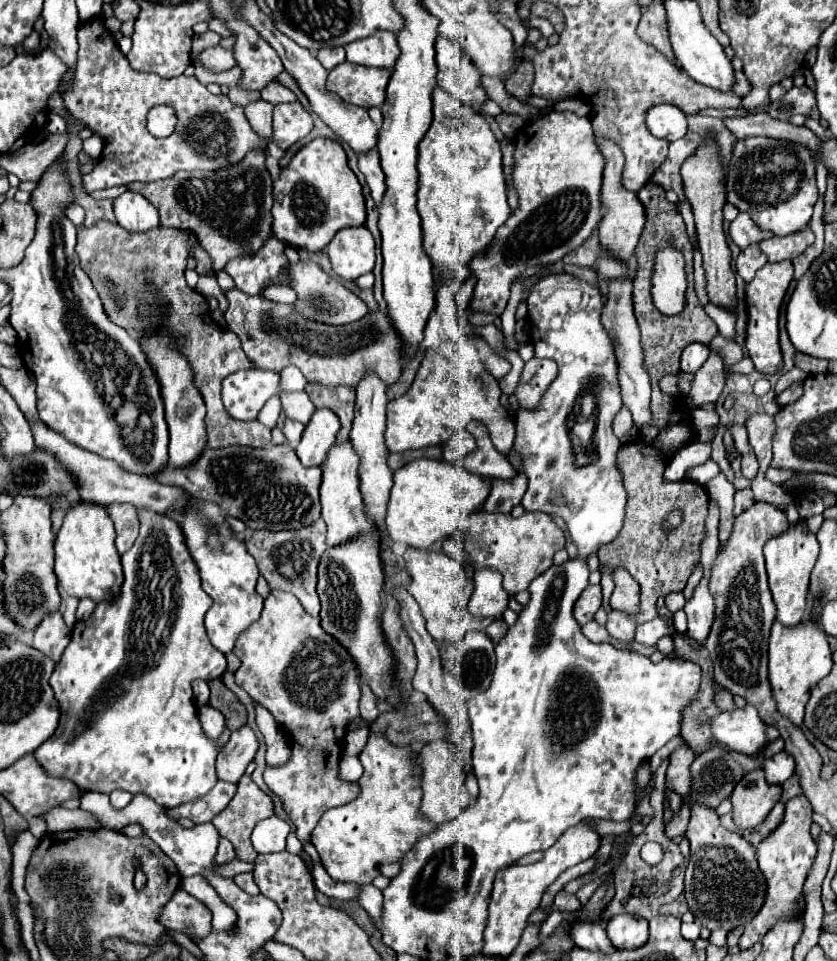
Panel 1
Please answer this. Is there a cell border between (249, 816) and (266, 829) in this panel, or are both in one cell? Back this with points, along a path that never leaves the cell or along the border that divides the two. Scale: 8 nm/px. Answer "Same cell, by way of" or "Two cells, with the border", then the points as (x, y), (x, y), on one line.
Two cells, with the border (258, 854), (258, 852), (253, 848), (250, 839), (252, 831), (255, 829), (255, 826), (261, 820), (270, 818), (275, 814)

